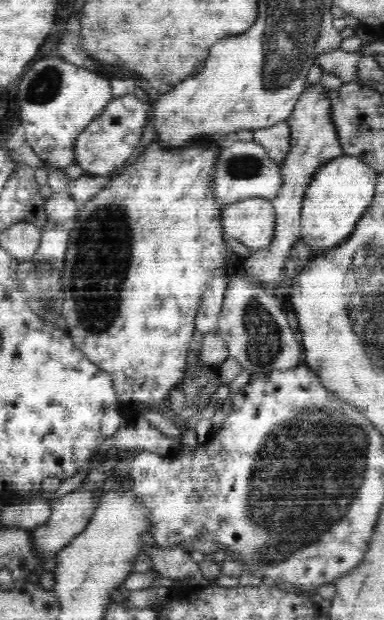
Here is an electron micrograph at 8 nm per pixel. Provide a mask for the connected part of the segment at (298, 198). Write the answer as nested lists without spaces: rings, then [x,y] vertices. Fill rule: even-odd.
[[[320,82],[306,87],[292,115],[288,116],[285,121],[291,128],[291,147],[287,158],[281,164],[280,189],[277,190],[276,197],[272,200],[276,213],[274,234],[270,244],[264,245],[261,249],[250,249],[251,255],[241,261],[241,271],[254,276],[260,284],[265,284],[264,288],[268,292],[278,290],[280,278],[284,278],[290,252],[303,238],[301,212],[308,185],[320,168],[343,155],[336,128],[333,125],[330,101],[326,99],[326,92],[329,92],[329,89]]]

